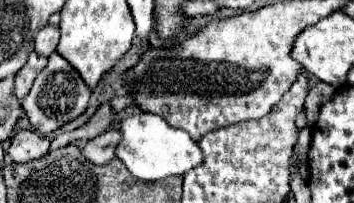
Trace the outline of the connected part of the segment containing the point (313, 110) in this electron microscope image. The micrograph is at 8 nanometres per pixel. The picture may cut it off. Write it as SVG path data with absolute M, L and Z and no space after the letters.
M309 78L309 92L307 92L307 98L305 98L305 114L307 114L307 126L313 126L319 118L319 108L321 104L333 96L335 88L331 88L329 84L323 84L321 80L317 78Z

